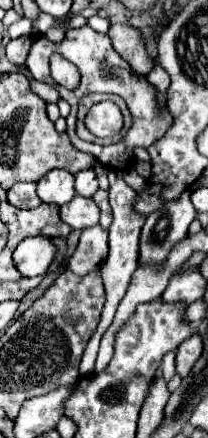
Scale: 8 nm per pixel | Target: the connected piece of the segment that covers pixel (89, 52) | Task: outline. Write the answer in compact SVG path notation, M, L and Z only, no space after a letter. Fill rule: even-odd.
M89 26L69 28L65 38L61 42L57 42L57 44L47 40L45 36L35 36L33 44L31 44L31 50L29 50L29 56L27 56L27 62L25 62L25 66L29 68L33 78L43 80L43 82L49 84L49 56L53 52L57 52L63 58L67 58L69 62L73 62L77 66L79 74L81 74L81 82L79 82L79 86L75 90L59 90L61 98L65 98L71 104L71 114L67 116L67 134L71 138L71 144L77 150L95 156L95 160L99 160L101 164L105 164L109 168L115 168L115 170L131 168L133 162L135 162L133 148L135 146L149 148L155 140L159 140L169 130L169 126L173 122L171 116L161 116L161 108L157 104L157 90L147 82L145 76L135 74L131 70L131 66L113 50L113 44L111 44L109 36L99 34L93 28L89 28ZM91 92L111 92L111 94L117 94L117 96L121 96L125 100L125 104L127 104L127 108L131 112L131 118L133 118L133 125L121 142L103 146L91 142L83 142L77 134L73 134L75 120L77 120L77 102L79 102L79 98L83 98L85 94L91 94Z

